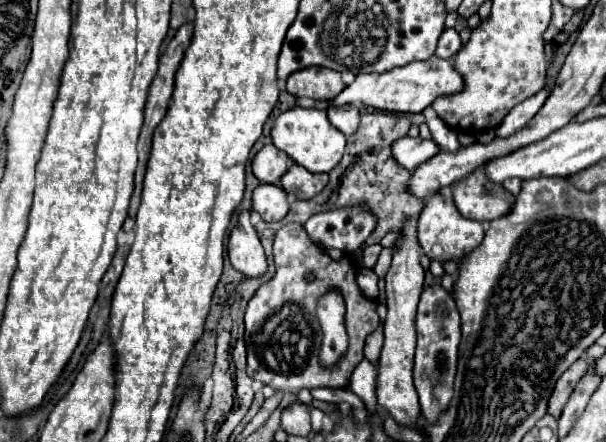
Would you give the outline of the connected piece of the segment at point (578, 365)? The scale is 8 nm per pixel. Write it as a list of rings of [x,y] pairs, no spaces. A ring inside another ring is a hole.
[[[581,357],[579,361],[575,361],[575,363],[559,377],[559,381],[555,383],[555,389],[553,389],[551,397],[549,397],[549,405],[547,405],[547,411],[549,411],[553,417],[559,417],[559,415],[561,415],[561,411],[563,411],[569,395],[573,393],[575,385],[579,383],[579,379],[587,373],[587,369],[589,369],[589,361]]]

